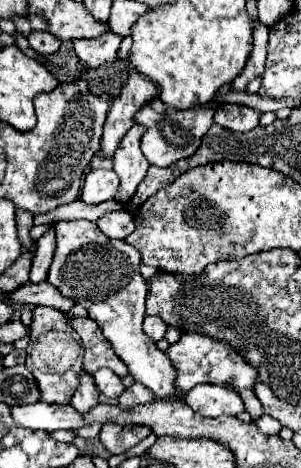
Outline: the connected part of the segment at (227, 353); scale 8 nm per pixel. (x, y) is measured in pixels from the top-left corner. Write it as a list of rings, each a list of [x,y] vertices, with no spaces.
[[[182,333],[180,341],[170,345],[166,349],[168,359],[172,361],[174,369],[176,369],[176,379],[174,379],[174,387],[182,393],[188,393],[194,385],[200,383],[212,383],[212,385],[220,385],[220,387],[228,387],[232,391],[236,391],[242,401],[246,411],[252,415],[252,419],[262,415],[262,405],[256,399],[252,387],[256,385],[258,379],[258,369],[252,367],[236,349],[232,349],[228,345],[228,341],[220,341],[214,339],[210,335],[198,335],[198,333]]]

